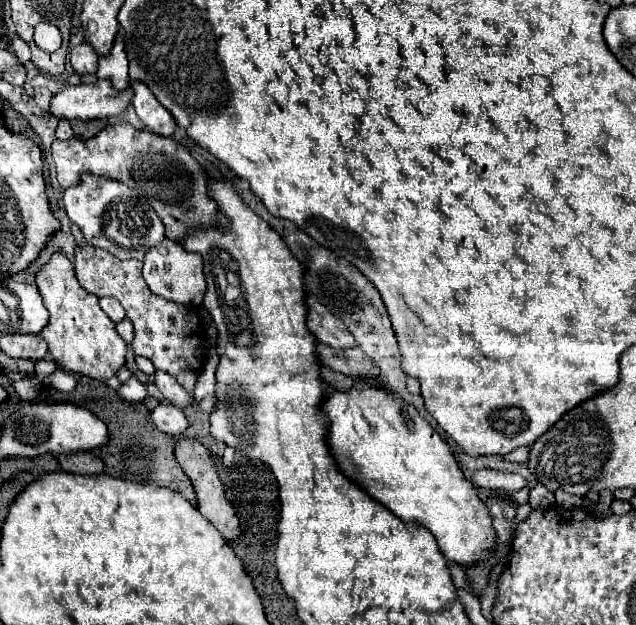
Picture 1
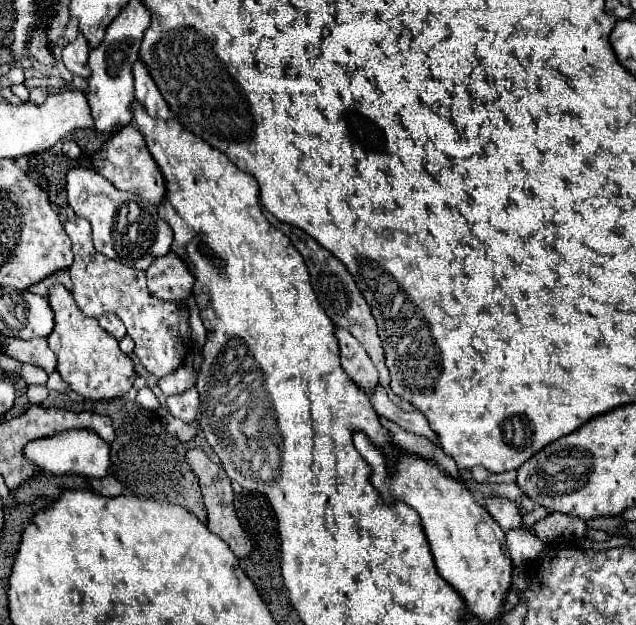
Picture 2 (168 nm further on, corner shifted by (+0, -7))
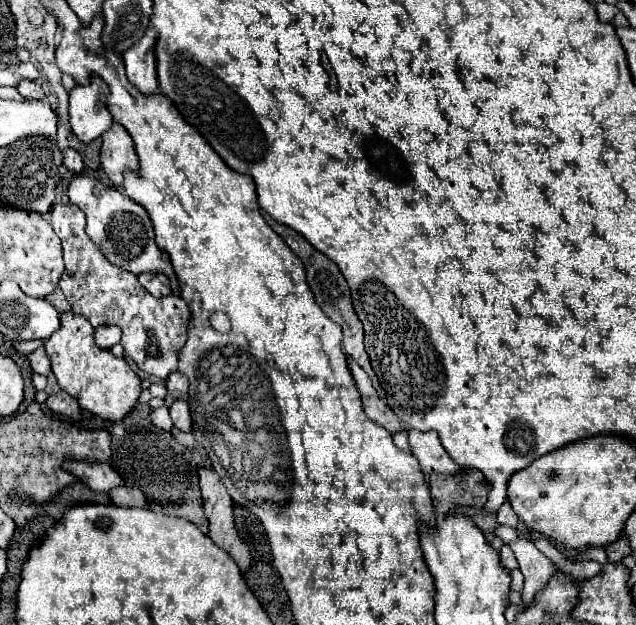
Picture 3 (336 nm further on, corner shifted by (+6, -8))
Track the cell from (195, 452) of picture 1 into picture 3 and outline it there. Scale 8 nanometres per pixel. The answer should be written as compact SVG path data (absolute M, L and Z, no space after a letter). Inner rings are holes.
M200 470L200 490L204 498L204 512L210 520L208 536L234 558L242 572L246 572L252 564L252 556L234 528L232 498L228 490L214 470Z

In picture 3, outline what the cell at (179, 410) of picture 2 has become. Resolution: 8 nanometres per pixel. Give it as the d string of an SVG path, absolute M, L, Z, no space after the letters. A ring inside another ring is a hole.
M176 400L172 406L170 406L170 416L174 420L174 426L182 432L192 432L192 420L190 420L190 410L188 410L188 404L186 402L180 402Z

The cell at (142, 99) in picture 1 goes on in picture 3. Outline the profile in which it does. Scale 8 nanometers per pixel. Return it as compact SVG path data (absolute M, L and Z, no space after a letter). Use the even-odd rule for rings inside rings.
M148 28L144 36L124 52L128 80L144 94L154 94L158 90L156 56L154 56L154 46L158 40L156 34L158 32L154 28Z

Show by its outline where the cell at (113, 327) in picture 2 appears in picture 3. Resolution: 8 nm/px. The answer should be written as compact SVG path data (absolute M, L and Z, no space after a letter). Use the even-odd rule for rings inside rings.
M100 326L96 328L96 334L94 334L94 340L100 348L112 348L114 344L120 342L120 338L122 338L122 332L116 326Z

